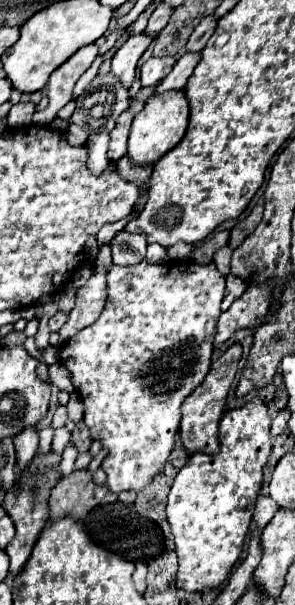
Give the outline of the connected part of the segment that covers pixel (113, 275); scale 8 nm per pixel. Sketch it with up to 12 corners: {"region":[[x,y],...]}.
{"region":[[216,265],[108,271],[60,361],[108,489],[164,467],[210,371]]}

